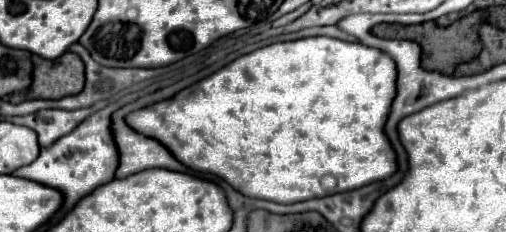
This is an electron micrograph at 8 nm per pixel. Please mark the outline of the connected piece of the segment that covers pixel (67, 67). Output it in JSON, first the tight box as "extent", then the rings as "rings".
{"extent":[24,52,84,100],"rings":[[[66,52],[58,60],[44,60],[32,56],[34,82],[26,92],[24,100],[48,98],[58,100],[70,94],[78,94],[84,88],[84,62],[80,56]]]}

